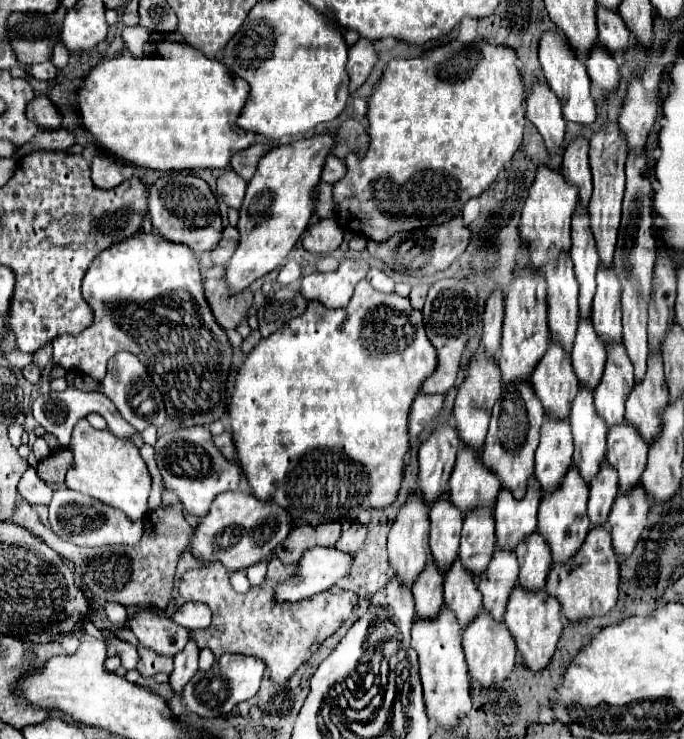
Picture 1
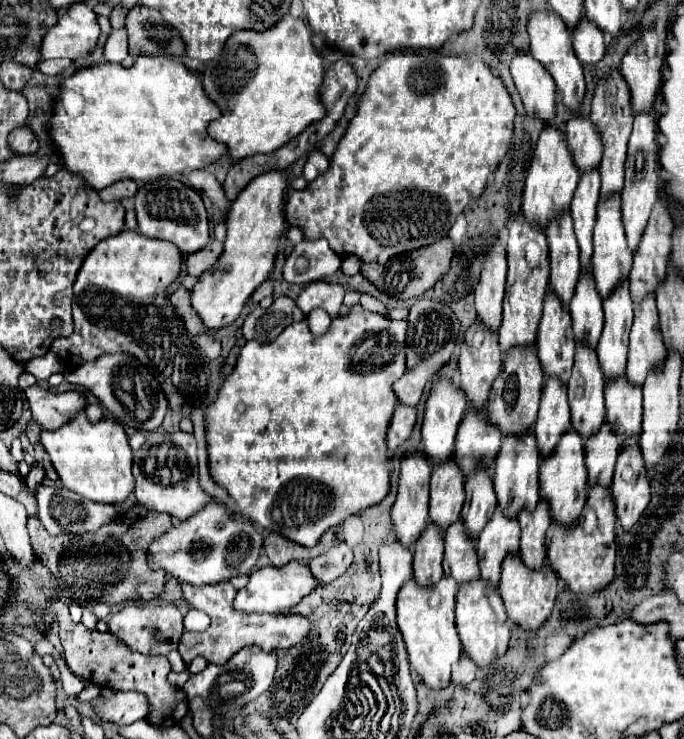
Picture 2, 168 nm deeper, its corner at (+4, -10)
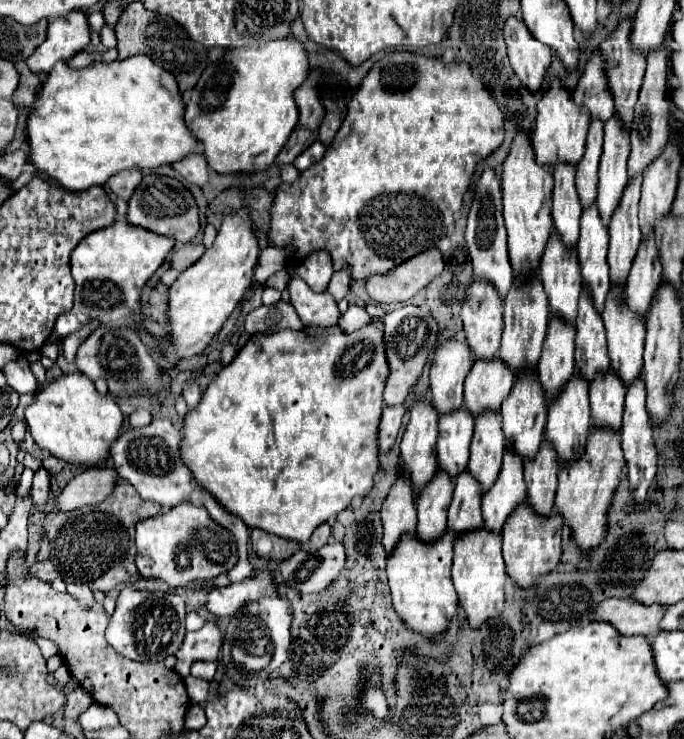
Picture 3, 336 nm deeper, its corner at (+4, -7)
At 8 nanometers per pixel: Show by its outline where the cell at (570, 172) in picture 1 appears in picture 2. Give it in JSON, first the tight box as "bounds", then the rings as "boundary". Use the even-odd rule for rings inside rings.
{"bounds":[565,117,601,173],"boundary":[[[571,117],[565,129],[565,141],[579,173],[589,173],[599,167],[601,161],[601,139],[587,117]]]}

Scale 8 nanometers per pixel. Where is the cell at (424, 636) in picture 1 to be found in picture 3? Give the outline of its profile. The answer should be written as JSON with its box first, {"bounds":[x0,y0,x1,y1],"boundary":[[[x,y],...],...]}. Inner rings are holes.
{"bounds":[387,528,457,638],"boundary":[[[447,528],[447,532],[443,532],[433,542],[423,542],[417,536],[417,532],[415,534],[405,532],[405,536],[401,536],[397,548],[387,558],[387,576],[389,576],[389,588],[391,588],[391,596],[393,596],[393,606],[395,606],[397,614],[415,632],[419,632],[419,634],[423,634],[427,638],[441,636],[447,630],[447,624],[451,622],[451,618],[457,612],[457,592],[453,588],[453,582],[451,582],[451,564],[453,564],[453,536],[449,536],[449,528]]]}

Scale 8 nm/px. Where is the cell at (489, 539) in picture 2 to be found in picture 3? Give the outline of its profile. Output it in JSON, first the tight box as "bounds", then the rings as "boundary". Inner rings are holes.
{"bounds":[483,452,525,532],"boundary":[[[505,452],[503,466],[501,466],[501,478],[497,478],[493,488],[489,488],[489,492],[485,492],[483,496],[485,526],[493,532],[499,532],[507,516],[523,500],[525,500],[523,460],[517,460],[517,456],[509,456],[509,452]]]}

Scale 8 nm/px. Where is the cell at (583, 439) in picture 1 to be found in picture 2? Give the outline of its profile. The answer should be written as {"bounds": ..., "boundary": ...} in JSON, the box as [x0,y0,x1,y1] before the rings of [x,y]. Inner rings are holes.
{"bounds":[569,345,605,441],"boundary":[[[577,345],[575,353],[575,365],[573,365],[573,375],[569,381],[569,407],[571,407],[571,429],[581,437],[581,441],[589,441],[601,425],[605,423],[605,403],[603,403],[603,375],[599,367],[597,353],[585,345]]]}

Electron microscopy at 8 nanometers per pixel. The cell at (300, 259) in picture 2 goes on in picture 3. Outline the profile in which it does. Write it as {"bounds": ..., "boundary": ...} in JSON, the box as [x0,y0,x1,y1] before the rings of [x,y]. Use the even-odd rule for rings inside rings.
{"bounds":[289,252,333,292],"boundary":[[[313,252],[313,256],[305,258],[303,262],[297,262],[289,270],[289,274],[301,276],[313,292],[325,292],[331,276],[333,276],[331,256],[327,252]]]}

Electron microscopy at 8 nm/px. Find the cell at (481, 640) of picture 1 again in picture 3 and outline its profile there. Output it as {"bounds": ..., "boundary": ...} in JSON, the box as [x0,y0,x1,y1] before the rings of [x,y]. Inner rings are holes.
{"bounds":[453,526,507,628],"boundary":[[[481,526],[477,528],[477,532],[469,532],[469,536],[455,540],[453,550],[453,584],[459,594],[459,602],[469,618],[469,624],[477,628],[481,622],[497,618],[503,610],[507,572],[501,556],[501,534],[489,536],[489,532],[485,532],[485,526]]]}

